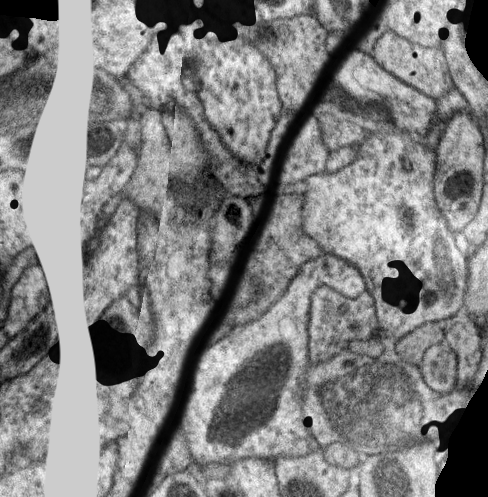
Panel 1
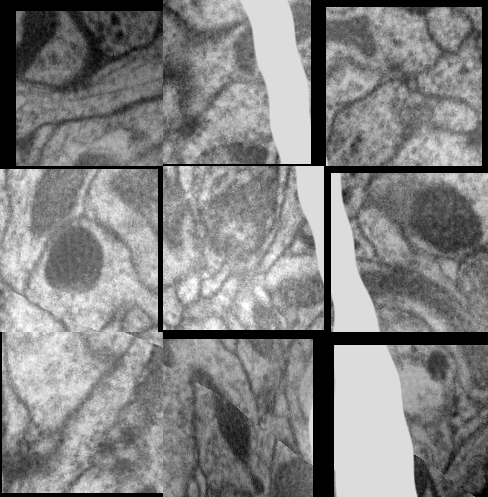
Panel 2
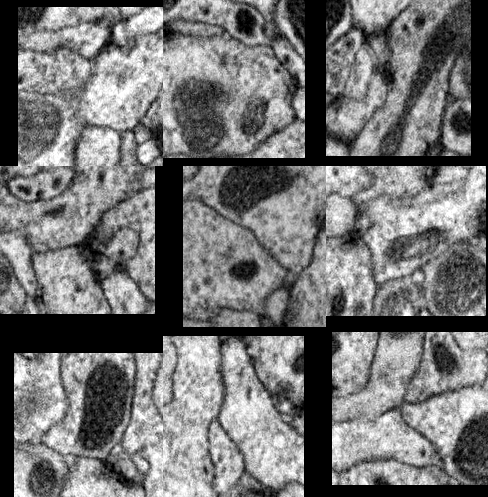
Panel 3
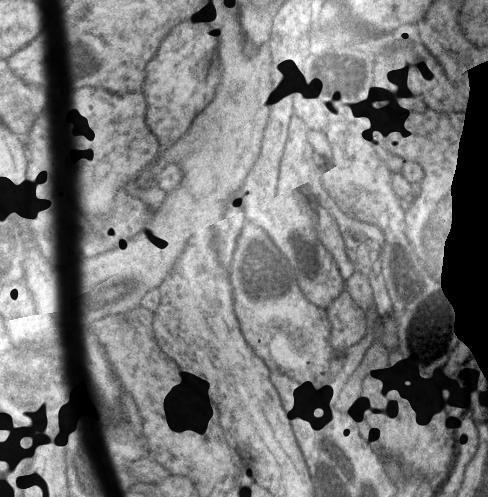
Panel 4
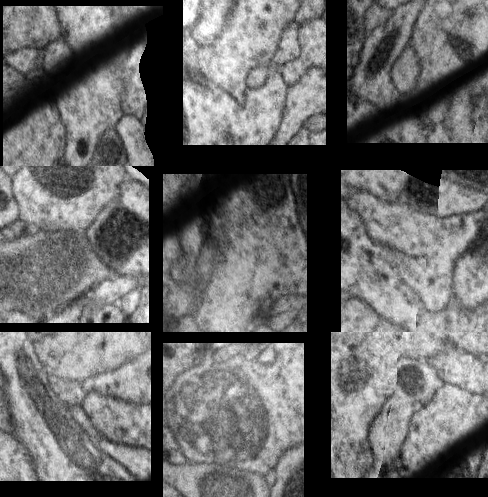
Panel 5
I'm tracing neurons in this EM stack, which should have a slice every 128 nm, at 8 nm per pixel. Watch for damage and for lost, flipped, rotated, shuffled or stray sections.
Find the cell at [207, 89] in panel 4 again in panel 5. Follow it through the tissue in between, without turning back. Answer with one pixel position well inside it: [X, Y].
[139, 236]

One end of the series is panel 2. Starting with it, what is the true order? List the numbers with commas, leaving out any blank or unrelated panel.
2, 4, 1, 5, 3

